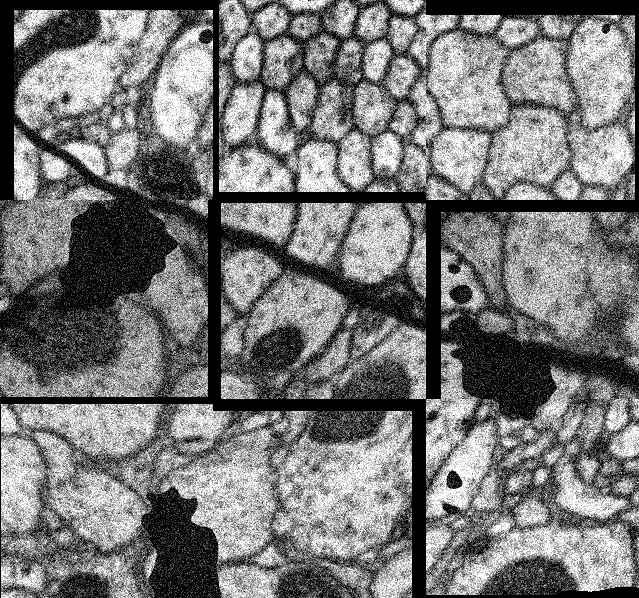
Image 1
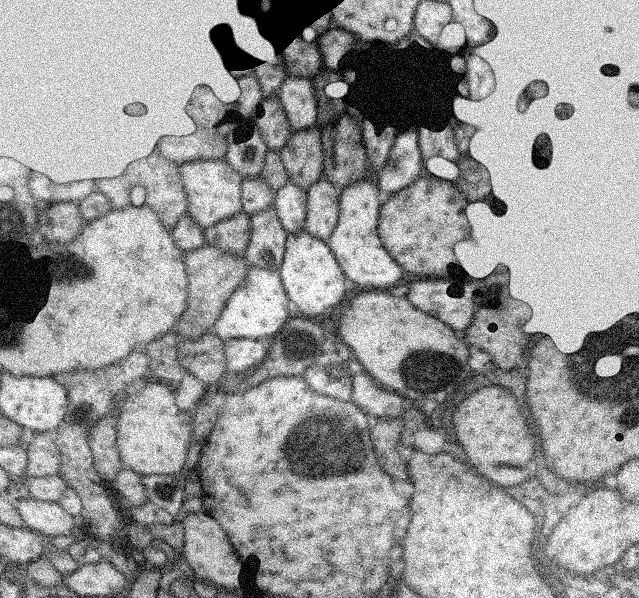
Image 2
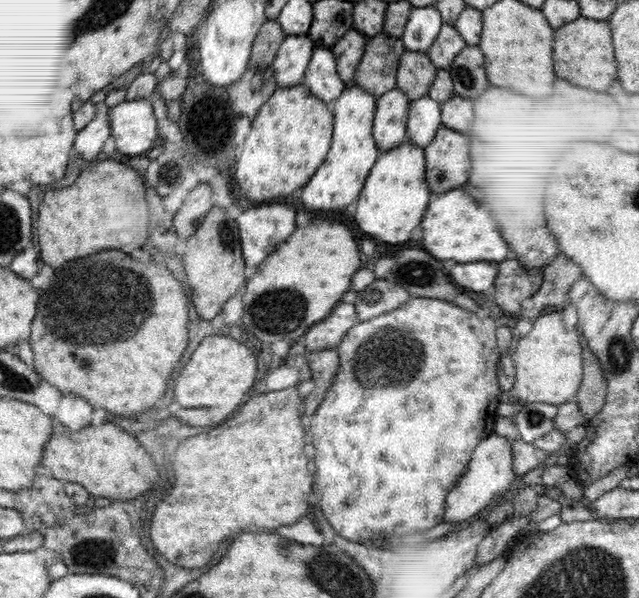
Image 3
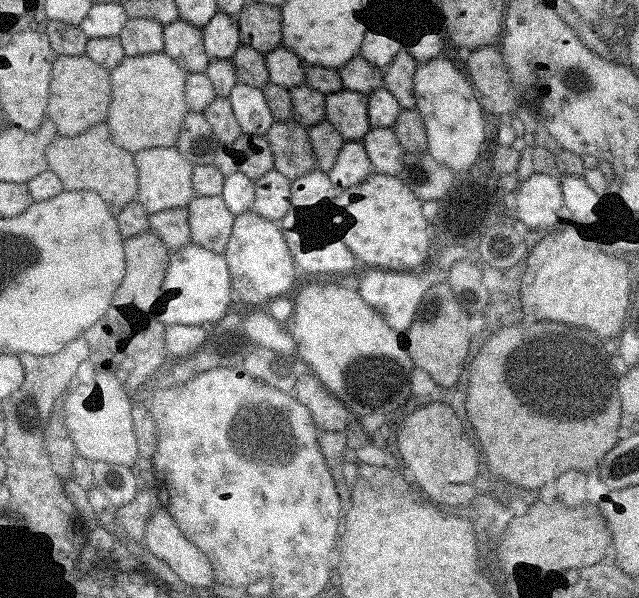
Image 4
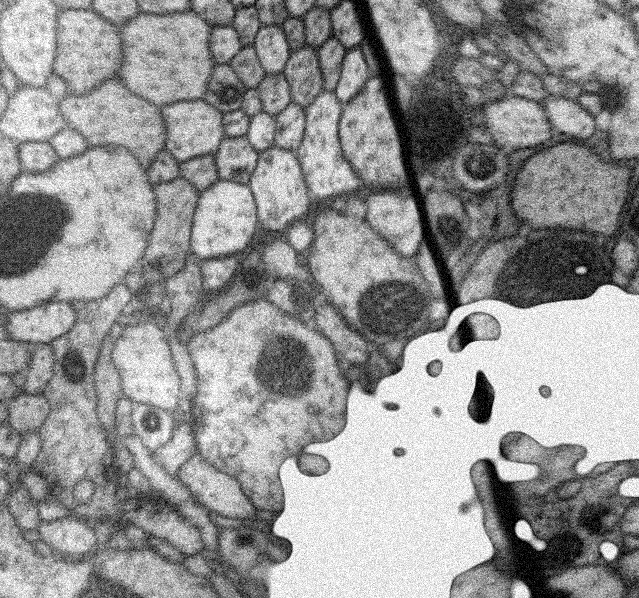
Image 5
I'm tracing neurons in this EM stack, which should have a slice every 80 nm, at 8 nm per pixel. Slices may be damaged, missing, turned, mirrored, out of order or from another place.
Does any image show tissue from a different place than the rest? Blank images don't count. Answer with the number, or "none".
none

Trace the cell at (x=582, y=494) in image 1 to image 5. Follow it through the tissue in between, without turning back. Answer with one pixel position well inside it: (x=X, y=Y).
(x=67, y=536)

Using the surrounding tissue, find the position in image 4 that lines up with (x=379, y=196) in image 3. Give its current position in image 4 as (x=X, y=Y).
(x=271, y=258)

